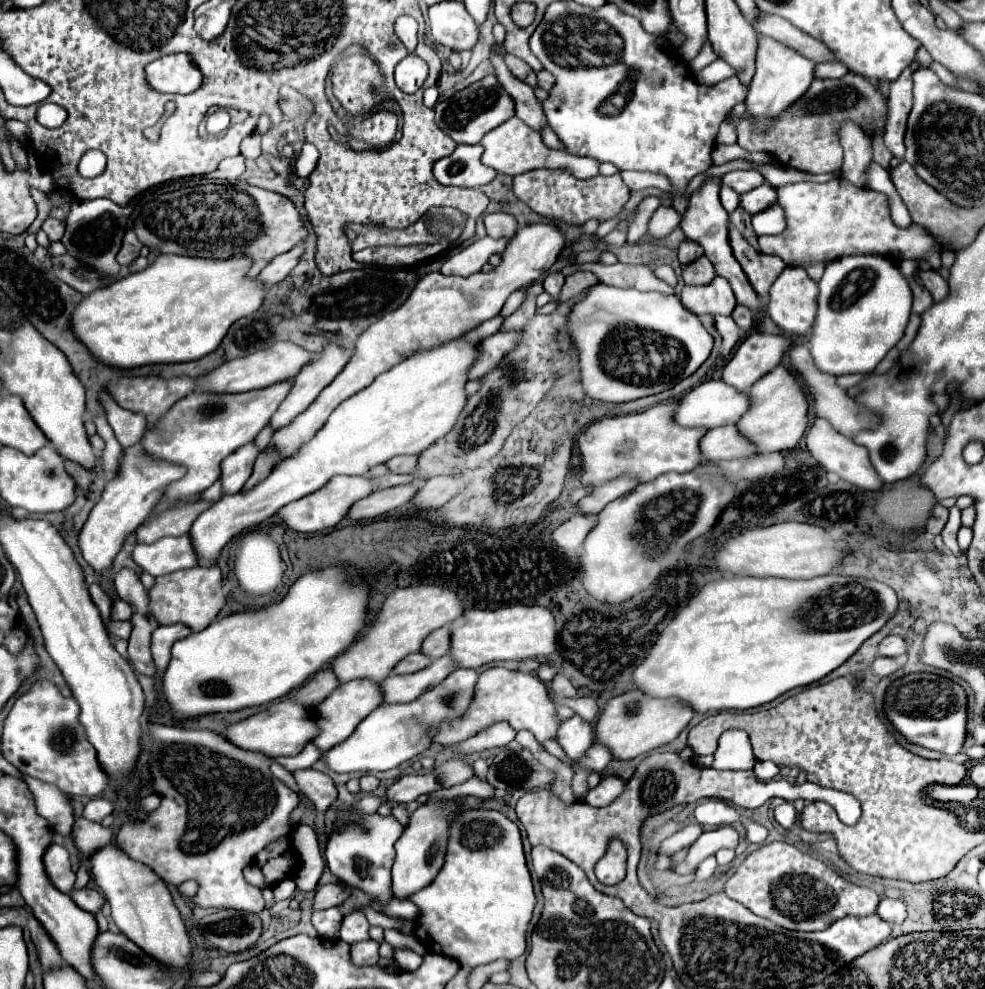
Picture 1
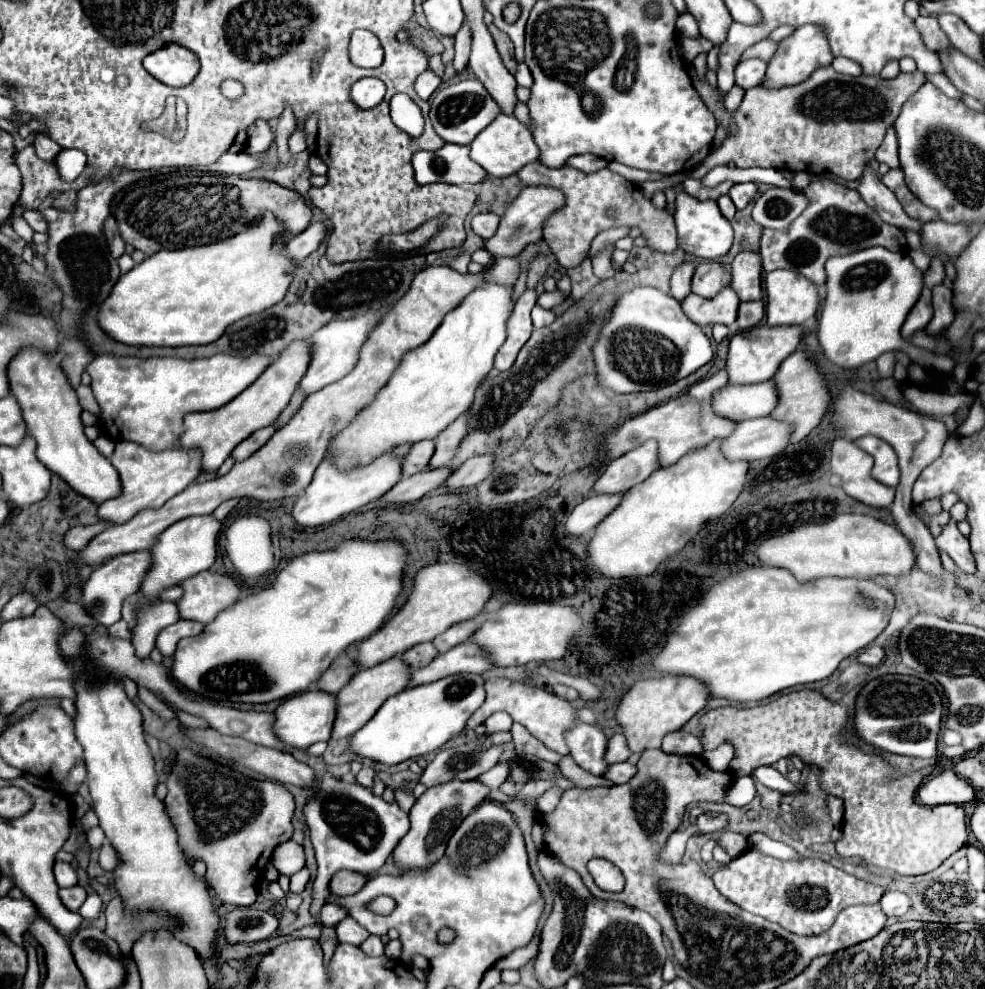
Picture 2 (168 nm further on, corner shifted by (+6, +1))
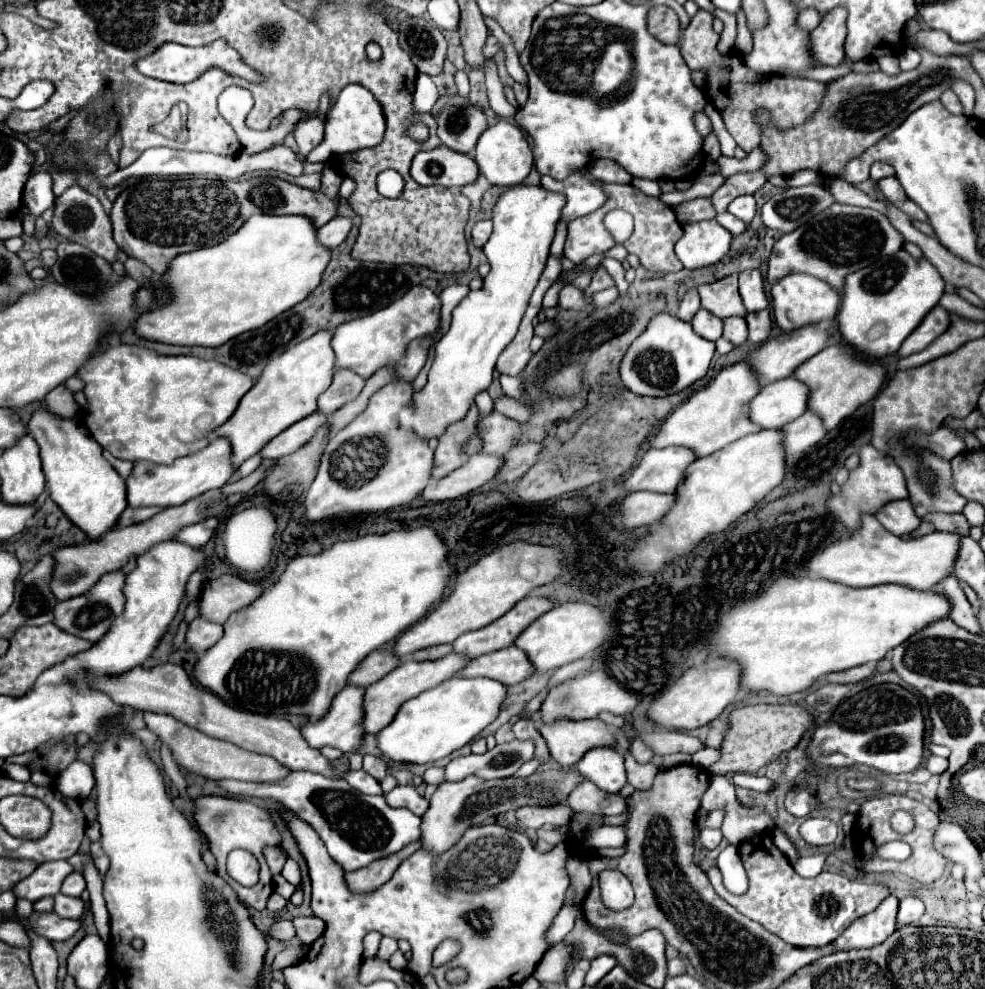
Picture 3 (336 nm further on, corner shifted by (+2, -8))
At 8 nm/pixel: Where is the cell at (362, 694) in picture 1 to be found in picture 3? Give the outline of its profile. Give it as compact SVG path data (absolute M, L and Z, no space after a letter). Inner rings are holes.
M450 652L448 656L438 658L438 660L430 660L430 662L414 662L414 660L400 662L400 666L396 670L392 670L388 676L384 676L382 680L378 680L376 684L366 688L366 696L364 696L364 710L366 710L364 730L366 730L366 734L378 734L382 728L386 728L386 724L392 722L398 708L406 700L410 700L410 698L418 696L420 692L424 692L432 686L438 686L440 682L456 676L460 670L466 668L468 662L470 662L468 656L456 656L456 652Z

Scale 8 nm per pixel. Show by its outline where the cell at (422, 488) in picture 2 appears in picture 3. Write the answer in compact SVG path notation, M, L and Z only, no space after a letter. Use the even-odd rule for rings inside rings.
M478 452L470 456L462 468L454 470L452 474L438 480L436 484L434 482L428 484L428 488L422 492L422 498L424 500L460 498L494 480L502 466L504 466L502 456L490 456L490 454Z

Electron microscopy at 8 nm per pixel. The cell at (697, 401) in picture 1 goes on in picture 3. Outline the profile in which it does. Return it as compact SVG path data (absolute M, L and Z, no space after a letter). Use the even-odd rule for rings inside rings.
M790 376L762 386L756 400L750 402L750 420L762 428L782 428L784 424L802 416L806 410L808 410L808 386Z

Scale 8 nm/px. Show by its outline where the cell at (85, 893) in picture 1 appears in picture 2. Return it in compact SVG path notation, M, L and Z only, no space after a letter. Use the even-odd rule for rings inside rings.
M80 885L68 887L68 889L60 889L60 899L70 911L78 911L82 907L82 903L86 901L86 889L80 887Z

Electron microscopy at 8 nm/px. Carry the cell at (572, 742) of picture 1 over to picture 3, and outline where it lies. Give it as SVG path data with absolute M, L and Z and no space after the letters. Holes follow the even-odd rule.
M594 748L586 752L576 768L604 792L620 792L626 786L624 756L614 748Z

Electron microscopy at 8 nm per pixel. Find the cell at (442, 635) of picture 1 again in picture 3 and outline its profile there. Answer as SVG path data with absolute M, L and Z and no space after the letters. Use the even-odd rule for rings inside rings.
M526 596L524 600L520 600L520 604L516 604L510 612L506 612L496 622L460 636L452 644L454 652L476 658L488 652L508 648L516 642L520 632L528 628L528 624L532 624L536 618L540 618L544 612L552 610L554 606L556 604L544 596Z

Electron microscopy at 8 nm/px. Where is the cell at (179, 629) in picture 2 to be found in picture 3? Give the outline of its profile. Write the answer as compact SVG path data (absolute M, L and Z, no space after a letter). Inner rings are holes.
M198 616L190 622L190 630L186 634L186 646L194 652L204 652L212 644L216 644L224 636L224 628L216 622L206 620L204 616Z

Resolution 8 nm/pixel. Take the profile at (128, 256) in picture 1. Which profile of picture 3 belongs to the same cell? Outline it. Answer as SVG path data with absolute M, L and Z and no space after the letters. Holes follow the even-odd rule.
M72 186L62 196L56 198L52 228L60 236L64 236L66 240L76 242L76 244L84 244L86 248L90 248L92 252L96 252L104 260L116 262L118 246L112 240L112 222L110 222L110 216L104 212L100 200L96 196L92 196L92 194L88 194L86 190L82 190L80 186Z

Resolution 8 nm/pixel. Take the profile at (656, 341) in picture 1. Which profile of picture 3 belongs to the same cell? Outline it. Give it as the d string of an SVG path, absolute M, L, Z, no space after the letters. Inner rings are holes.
M662 312L650 320L648 328L628 348L620 364L620 376L624 386L634 394L670 396L688 388L696 380L704 378L710 368L714 352L716 352L716 344L696 336L690 322L682 322Z

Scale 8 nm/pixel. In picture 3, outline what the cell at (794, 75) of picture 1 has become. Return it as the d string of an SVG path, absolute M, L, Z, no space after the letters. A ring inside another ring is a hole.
M836 6L824 14L818 28L812 30L812 56L822 66L836 66L844 60L846 40L846 8Z

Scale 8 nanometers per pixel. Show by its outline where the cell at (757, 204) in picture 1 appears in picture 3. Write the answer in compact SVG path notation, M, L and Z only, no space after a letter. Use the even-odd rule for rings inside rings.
M740 196L736 200L730 202L728 206L728 212L734 214L736 218L740 218L742 222L750 224L754 214L756 214L756 202L754 202L754 196Z

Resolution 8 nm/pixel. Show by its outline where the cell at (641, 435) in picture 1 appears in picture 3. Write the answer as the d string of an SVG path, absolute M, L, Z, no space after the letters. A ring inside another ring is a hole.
M738 362L724 368L706 388L694 392L684 404L680 404L660 426L658 434L652 436L652 448L666 446L686 446L698 454L698 458L708 456L742 436L760 432L758 424L752 424L748 416L750 400L760 392L760 380L752 372L750 364Z

